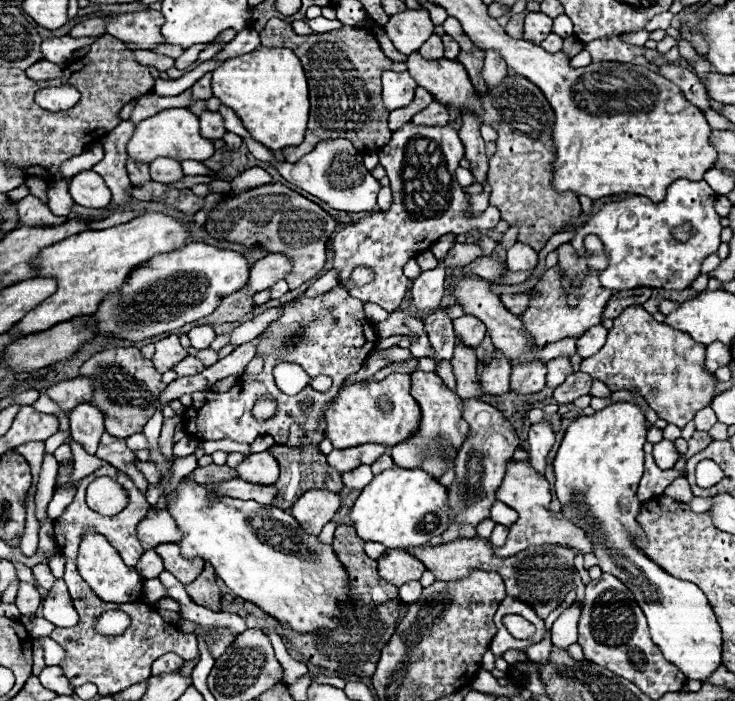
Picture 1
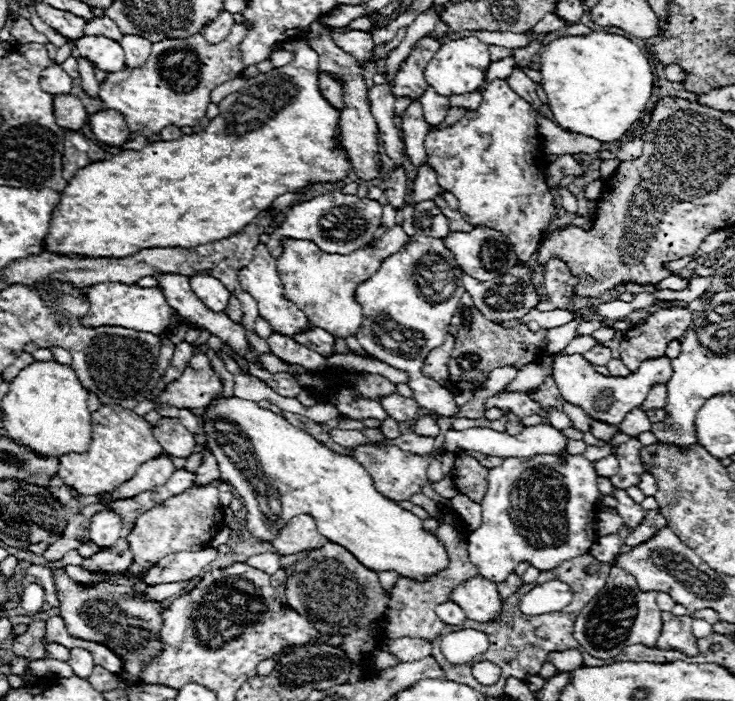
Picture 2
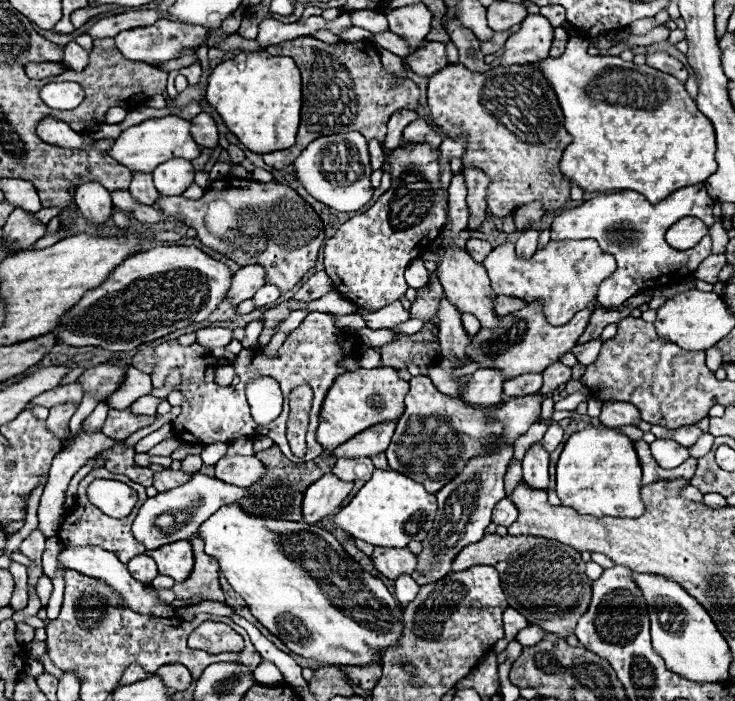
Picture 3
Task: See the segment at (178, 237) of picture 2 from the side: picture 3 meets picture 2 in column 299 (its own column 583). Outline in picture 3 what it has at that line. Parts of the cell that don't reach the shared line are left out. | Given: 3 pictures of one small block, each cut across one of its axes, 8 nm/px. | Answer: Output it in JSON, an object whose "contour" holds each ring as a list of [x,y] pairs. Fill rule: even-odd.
{"contour":[[[572,36],[566,44],[566,50],[562,56],[558,58],[542,58],[538,62],[532,62],[530,66],[532,68],[538,68],[544,78],[550,82],[550,86],[554,88],[556,92],[556,98],[560,102],[560,108],[564,112],[564,128],[568,134],[572,134],[572,142],[566,146],[564,154],[562,154],[562,160],[560,160],[560,172],[572,180],[574,184],[578,184],[584,192],[606,192],[606,190],[634,190],[634,192],[640,192],[644,194],[652,204],[658,204],[662,198],[666,198],[668,194],[672,194],[674,190],[682,188],[682,186],[690,186],[690,184],[700,184],[704,182],[708,176],[712,176],[716,172],[716,160],[714,160],[714,154],[716,154],[716,138],[714,138],[714,126],[712,122],[696,108],[696,102],[688,96],[686,88],[682,82],[678,82],[674,76],[670,74],[664,74],[660,70],[654,70],[646,64],[638,66],[634,62],[624,62],[620,56],[588,56],[586,54],[586,48],[588,48],[588,40],[580,38],[580,36]],[[676,98],[682,98],[686,102],[686,110],[678,110],[672,106],[672,102]]]}

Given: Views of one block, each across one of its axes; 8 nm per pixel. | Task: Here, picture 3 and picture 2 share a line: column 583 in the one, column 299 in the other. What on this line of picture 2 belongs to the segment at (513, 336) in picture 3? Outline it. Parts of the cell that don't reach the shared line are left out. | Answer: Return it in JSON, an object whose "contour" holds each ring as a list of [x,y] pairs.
{"contour":[[[258,244],[256,250],[254,250],[254,260],[246,268],[238,270],[238,280],[240,280],[242,288],[256,300],[260,316],[274,328],[274,332],[288,334],[288,338],[294,338],[296,334],[312,328],[310,320],[296,306],[292,306],[288,300],[284,300],[282,282],[280,282],[278,268],[276,268],[276,258],[270,256],[270,252],[264,244]]]}

